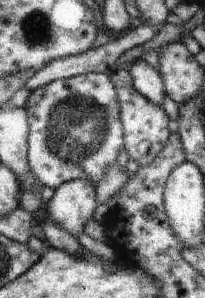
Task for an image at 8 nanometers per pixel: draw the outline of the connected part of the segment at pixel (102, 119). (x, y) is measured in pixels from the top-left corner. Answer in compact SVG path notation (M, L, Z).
M109 71L82 73L42 85L32 93L25 110L29 122L28 168L41 185L49 186L54 191L63 184L76 180L88 180L97 186L106 178L108 168L116 165L120 152L124 150L120 101L109 78Z

